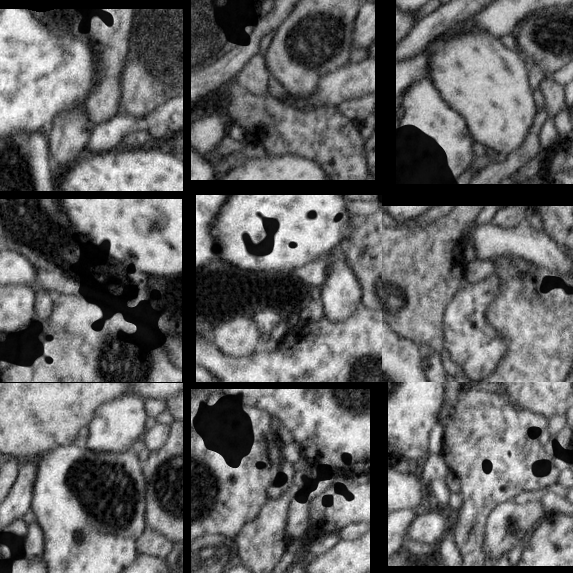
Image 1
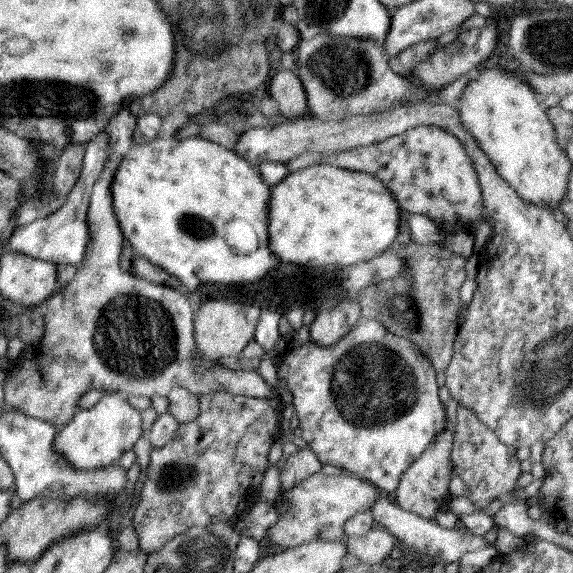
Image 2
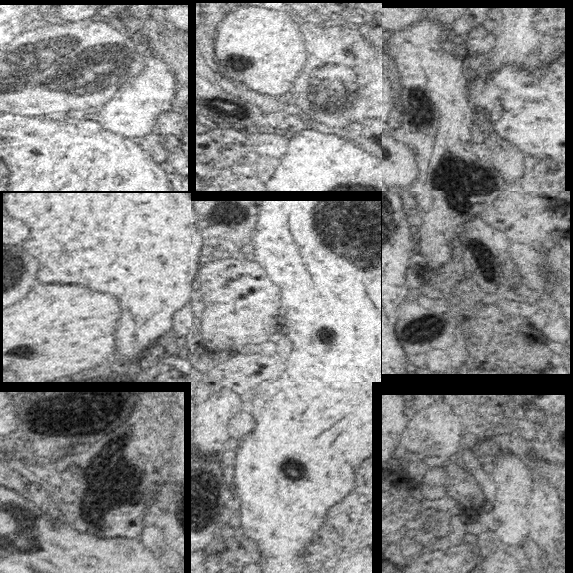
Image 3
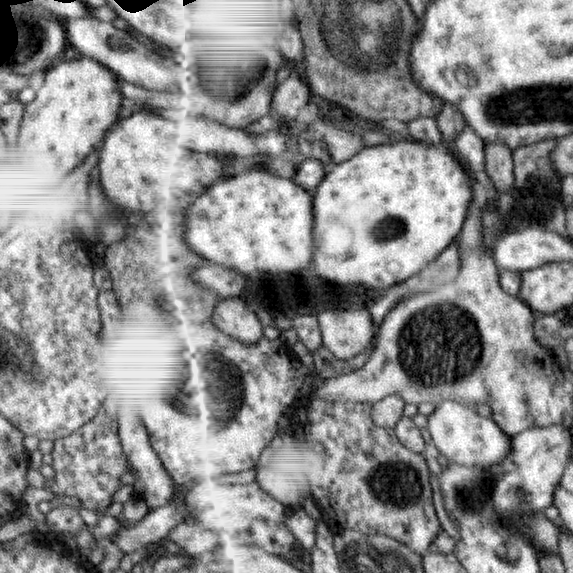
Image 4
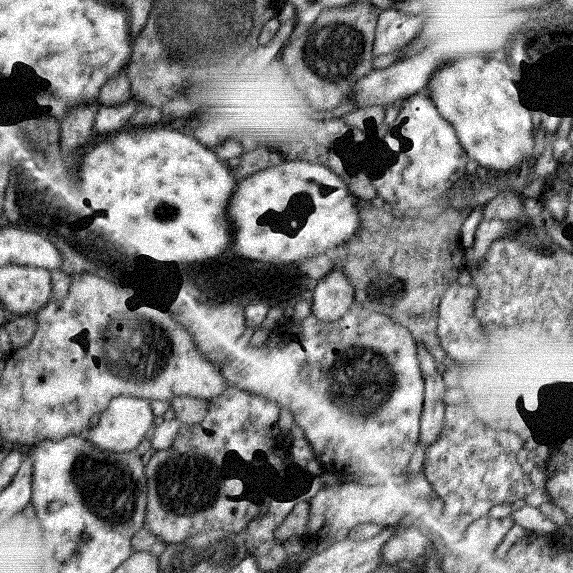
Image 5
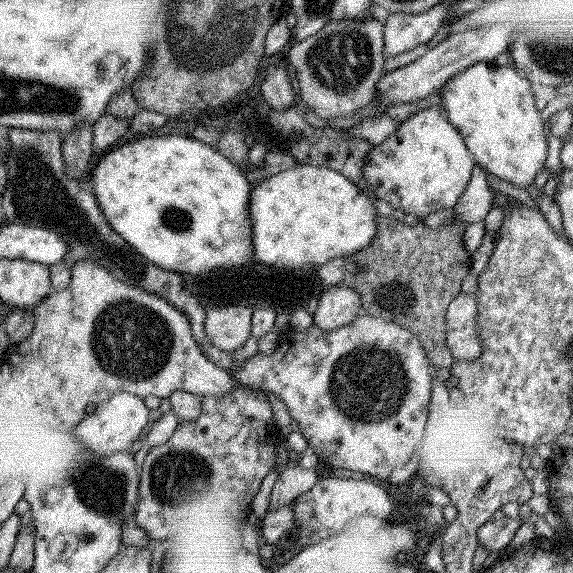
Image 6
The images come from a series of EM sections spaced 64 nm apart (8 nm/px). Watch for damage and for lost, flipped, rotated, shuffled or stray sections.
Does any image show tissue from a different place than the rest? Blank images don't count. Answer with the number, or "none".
3

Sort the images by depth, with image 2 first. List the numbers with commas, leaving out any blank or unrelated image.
2, 4, 6, 5, 1

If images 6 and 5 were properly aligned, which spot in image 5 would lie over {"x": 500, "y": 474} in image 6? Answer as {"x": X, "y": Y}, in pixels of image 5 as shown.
{"x": 495, "y": 469}

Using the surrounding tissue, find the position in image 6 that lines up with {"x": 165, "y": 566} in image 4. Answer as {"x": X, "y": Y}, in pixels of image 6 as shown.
{"x": 407, "y": 572}

